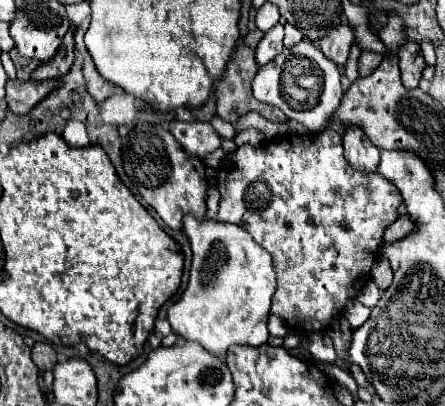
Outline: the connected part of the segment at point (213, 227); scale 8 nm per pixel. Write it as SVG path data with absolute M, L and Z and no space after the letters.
M183 217L183 231L191 241L193 265L189 285L181 299L167 309L167 319L177 335L203 345L213 355L225 355L231 345L267 343L267 317L275 293L271 255L239 225Z

